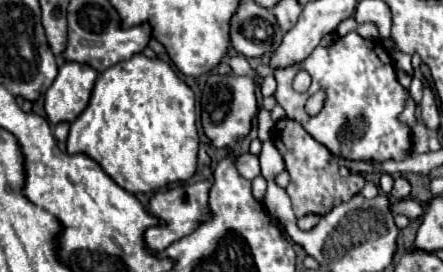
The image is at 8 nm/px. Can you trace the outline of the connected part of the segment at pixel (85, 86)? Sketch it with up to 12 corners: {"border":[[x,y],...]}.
{"border":[[66,62],[44,94],[52,124],[88,106],[96,72]]}

